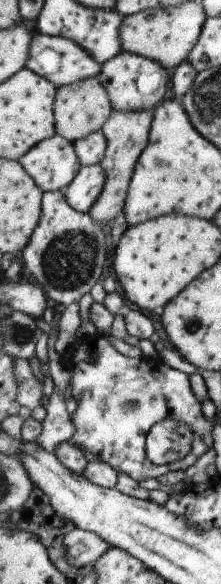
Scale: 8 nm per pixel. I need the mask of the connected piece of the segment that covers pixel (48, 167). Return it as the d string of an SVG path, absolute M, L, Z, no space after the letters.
M57 134L35 145L19 161L44 193L64 191L82 169L74 143Z

